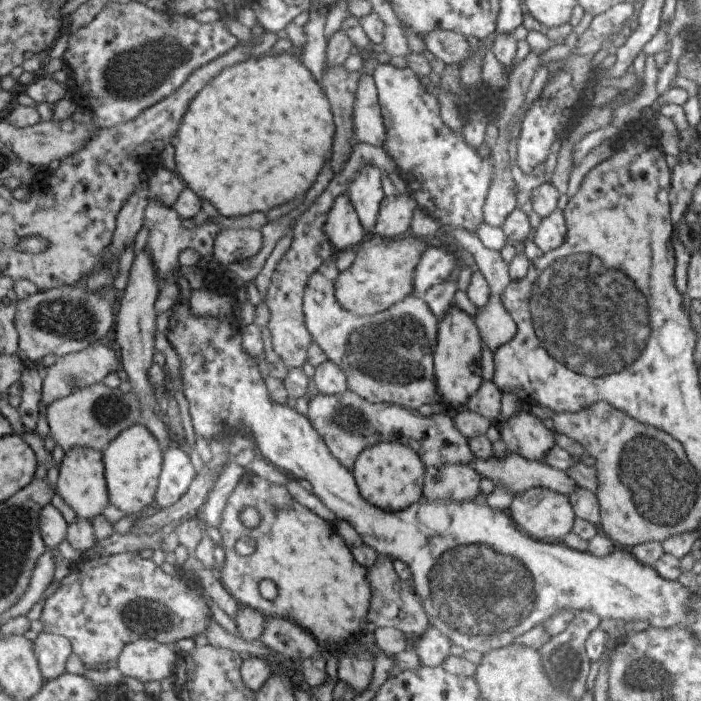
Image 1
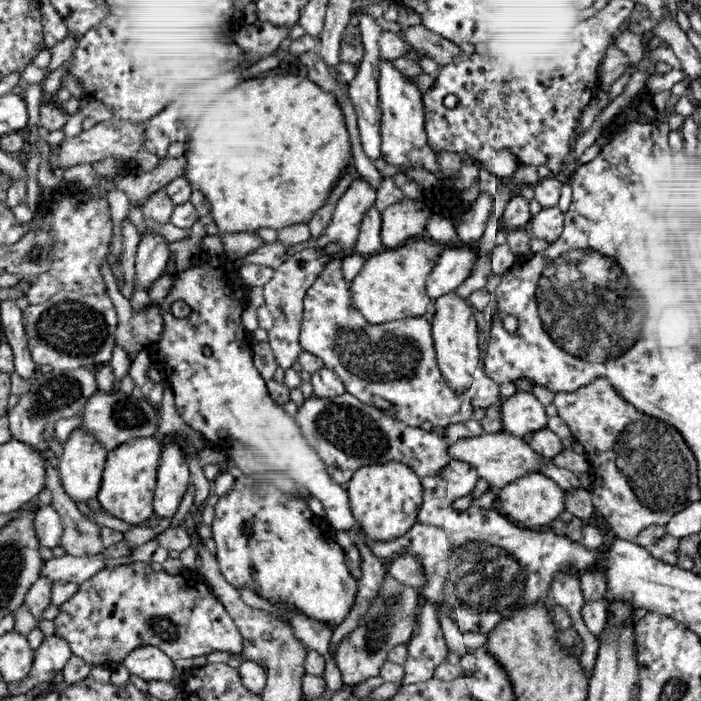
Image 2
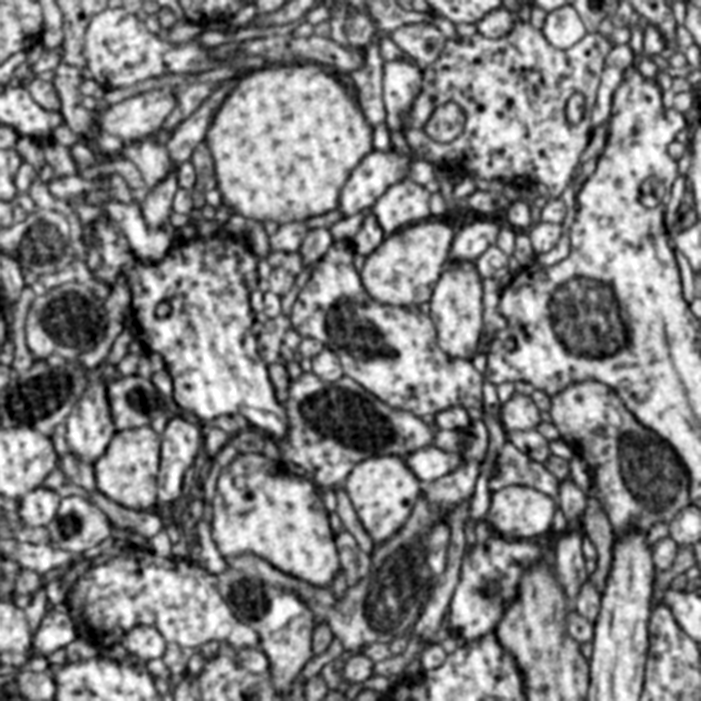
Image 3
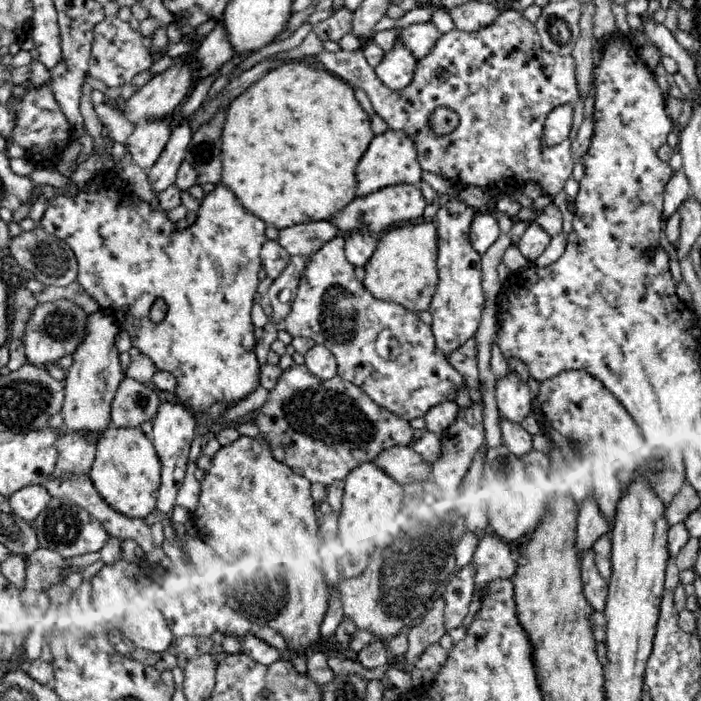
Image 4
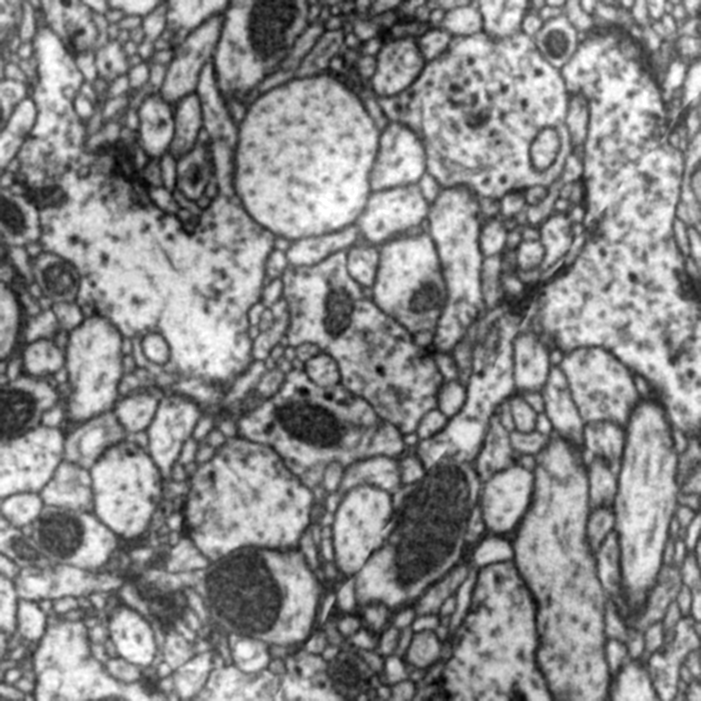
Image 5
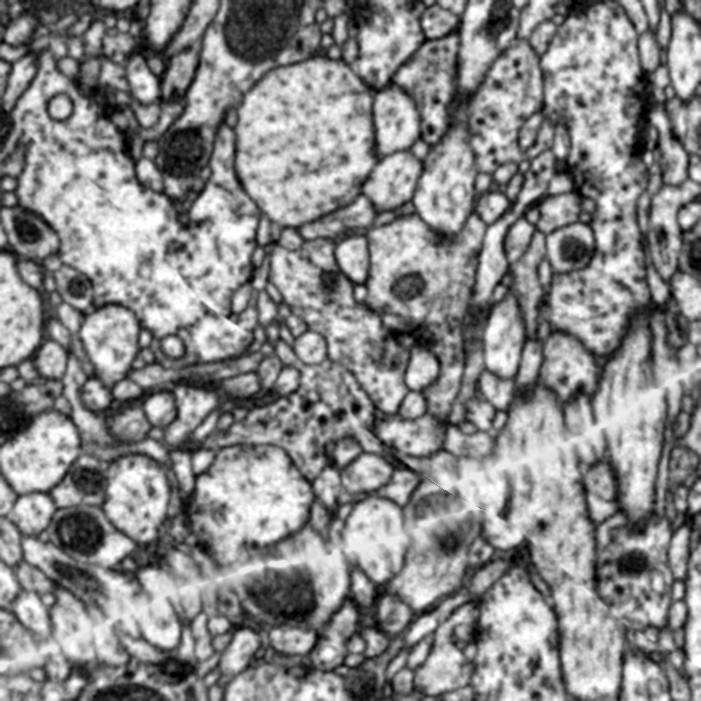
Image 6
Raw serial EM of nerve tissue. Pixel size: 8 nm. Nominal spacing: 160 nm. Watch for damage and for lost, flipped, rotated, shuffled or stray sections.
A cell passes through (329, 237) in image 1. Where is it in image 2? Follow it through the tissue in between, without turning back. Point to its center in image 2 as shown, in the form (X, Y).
(343, 229)

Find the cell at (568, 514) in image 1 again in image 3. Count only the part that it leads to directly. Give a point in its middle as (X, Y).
(518, 513)

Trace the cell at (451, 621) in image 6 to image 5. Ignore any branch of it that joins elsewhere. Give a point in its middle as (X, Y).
(424, 650)

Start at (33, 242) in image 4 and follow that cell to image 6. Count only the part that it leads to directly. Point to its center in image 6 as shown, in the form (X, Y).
(74, 286)

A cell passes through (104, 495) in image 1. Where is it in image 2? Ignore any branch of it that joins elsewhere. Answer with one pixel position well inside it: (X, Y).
(84, 458)

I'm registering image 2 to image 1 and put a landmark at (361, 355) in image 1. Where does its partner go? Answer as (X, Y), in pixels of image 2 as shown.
(361, 366)

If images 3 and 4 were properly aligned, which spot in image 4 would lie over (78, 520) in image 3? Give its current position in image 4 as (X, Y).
(71, 522)

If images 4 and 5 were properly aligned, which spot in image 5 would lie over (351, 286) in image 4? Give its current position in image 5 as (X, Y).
(350, 296)

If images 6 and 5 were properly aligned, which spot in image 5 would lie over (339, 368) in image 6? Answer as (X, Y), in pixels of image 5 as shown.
(353, 387)

